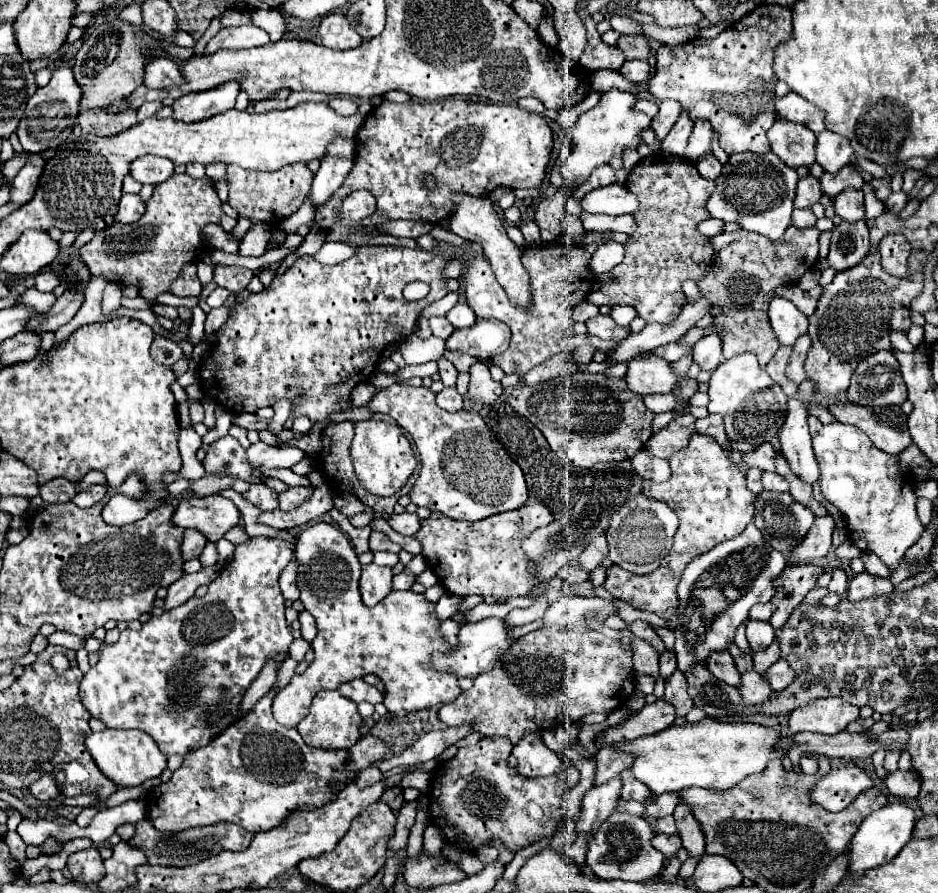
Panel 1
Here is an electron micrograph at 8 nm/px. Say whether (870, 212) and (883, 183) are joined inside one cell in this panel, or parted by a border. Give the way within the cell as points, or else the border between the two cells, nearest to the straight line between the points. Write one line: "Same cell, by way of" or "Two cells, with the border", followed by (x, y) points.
Two cells, with the border (868, 183), (870, 187), (873, 187), (874, 197), (877, 198), (877, 200), (884, 202)

